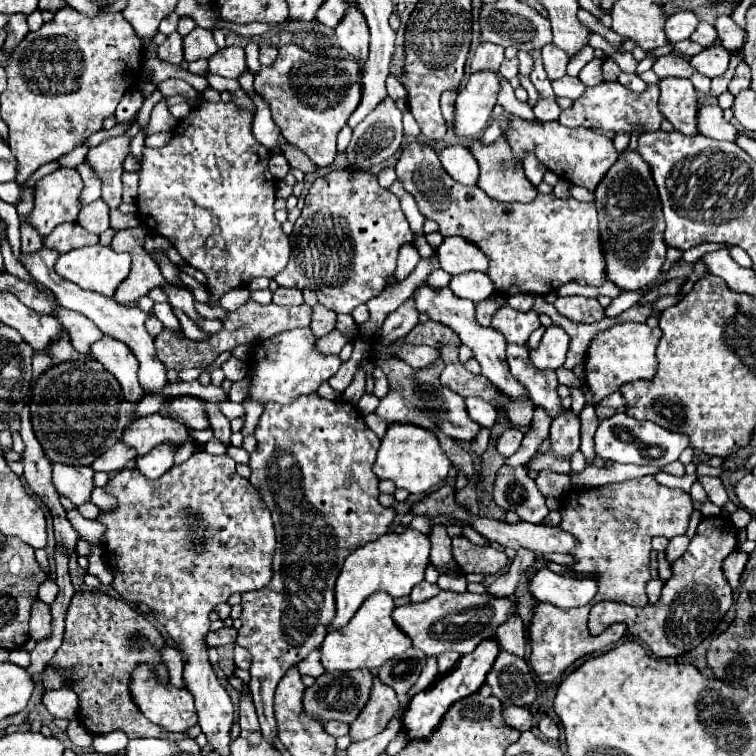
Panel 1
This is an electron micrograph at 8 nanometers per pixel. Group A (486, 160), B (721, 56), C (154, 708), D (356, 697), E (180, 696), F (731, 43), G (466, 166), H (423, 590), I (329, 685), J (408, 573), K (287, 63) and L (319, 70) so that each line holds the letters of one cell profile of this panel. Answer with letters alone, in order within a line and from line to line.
A
B
C E
D I
F
G
H
J
K L

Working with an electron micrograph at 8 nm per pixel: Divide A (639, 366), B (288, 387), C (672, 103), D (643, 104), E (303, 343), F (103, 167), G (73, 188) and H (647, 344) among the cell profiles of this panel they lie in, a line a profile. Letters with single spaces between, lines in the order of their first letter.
A H
B E
C
D
F
G

